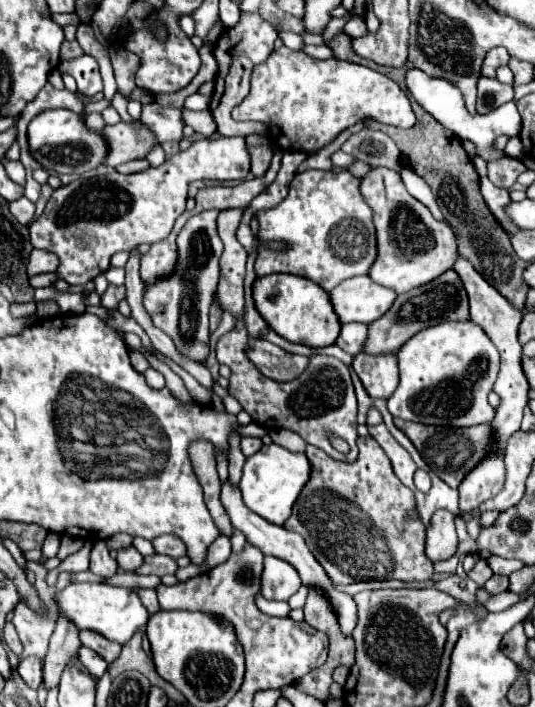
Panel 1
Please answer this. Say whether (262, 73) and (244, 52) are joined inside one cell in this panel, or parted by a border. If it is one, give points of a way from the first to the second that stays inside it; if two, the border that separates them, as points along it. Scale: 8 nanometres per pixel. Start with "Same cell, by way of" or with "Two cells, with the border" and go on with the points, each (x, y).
Two cells, with the border (233, 119), (231, 116), (232, 109), (237, 107), (249, 95), (250, 71), (253, 71), (257, 64), (264, 62), (274, 49)

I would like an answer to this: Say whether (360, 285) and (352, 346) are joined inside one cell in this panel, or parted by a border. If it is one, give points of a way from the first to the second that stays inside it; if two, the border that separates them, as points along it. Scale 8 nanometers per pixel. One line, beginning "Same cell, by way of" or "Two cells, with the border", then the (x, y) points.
Two cells, with the border (341, 324), (360, 322), (368, 325)

